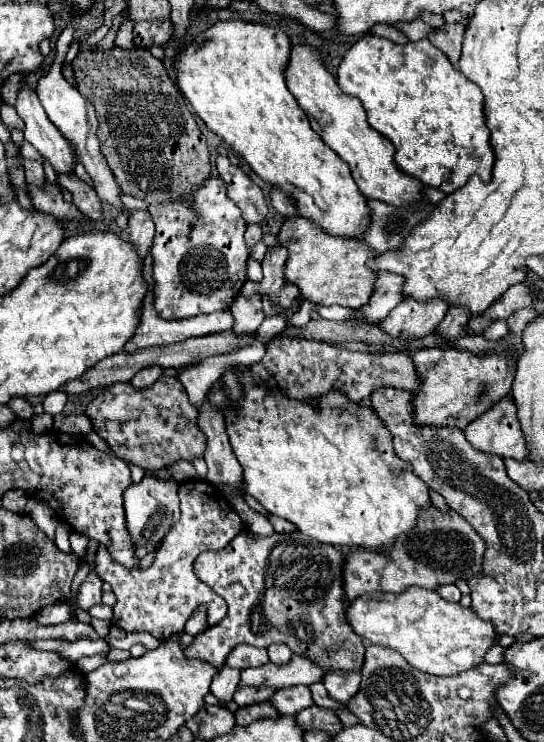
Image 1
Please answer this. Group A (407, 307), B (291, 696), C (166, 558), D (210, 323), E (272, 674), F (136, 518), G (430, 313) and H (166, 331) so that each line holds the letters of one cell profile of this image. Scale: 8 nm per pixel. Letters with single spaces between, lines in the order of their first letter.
A G
B
C
D H
E
F

